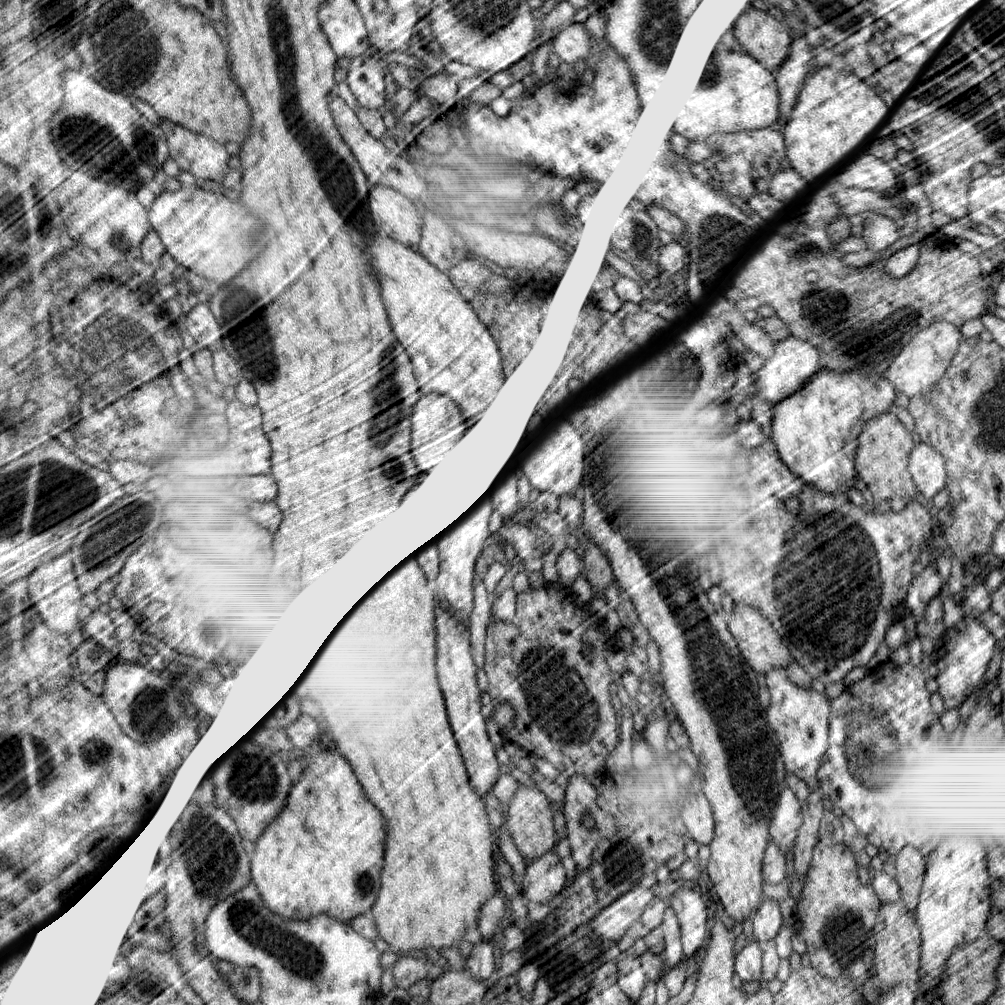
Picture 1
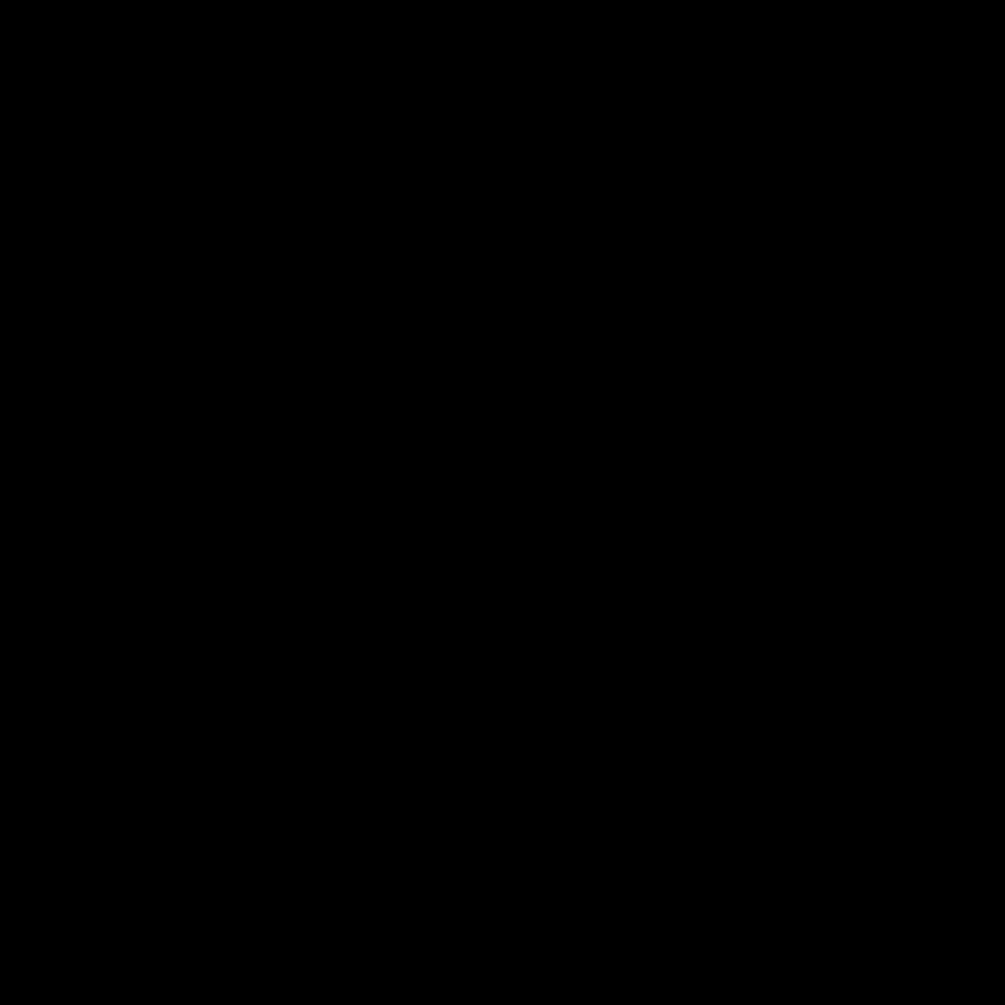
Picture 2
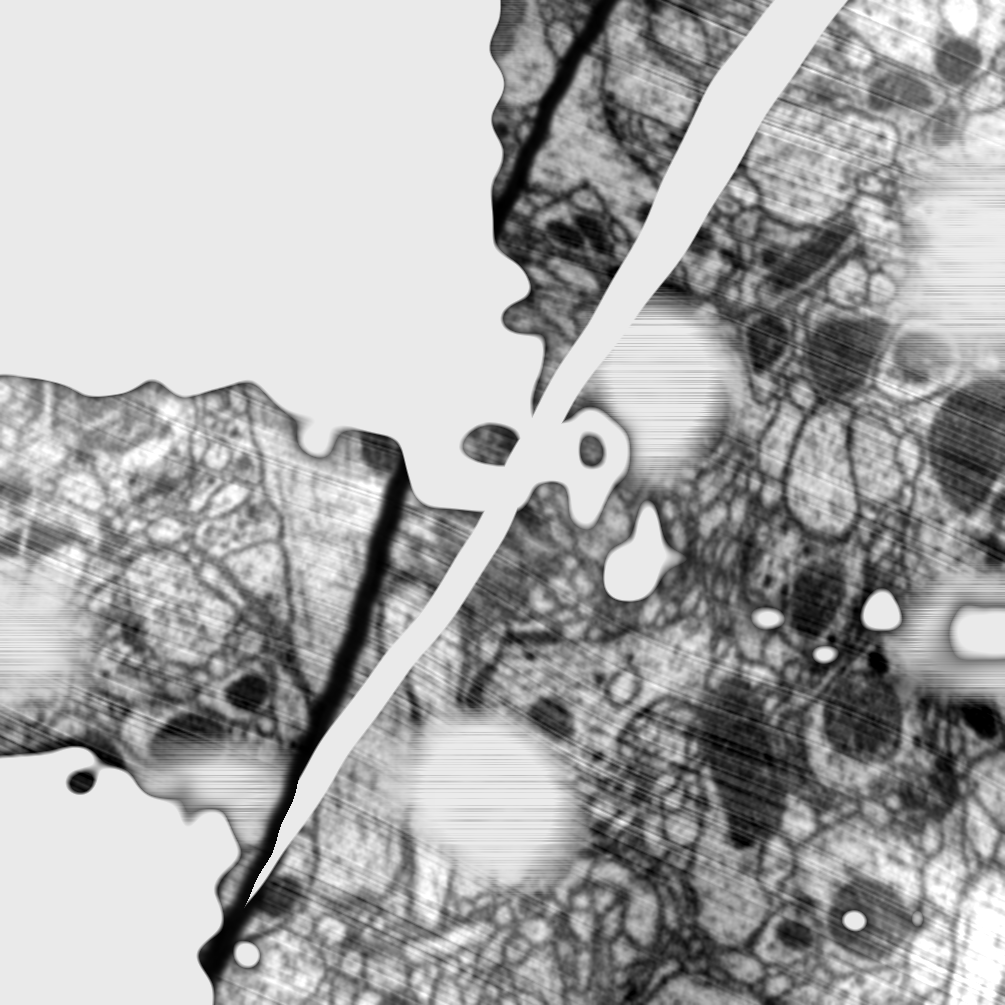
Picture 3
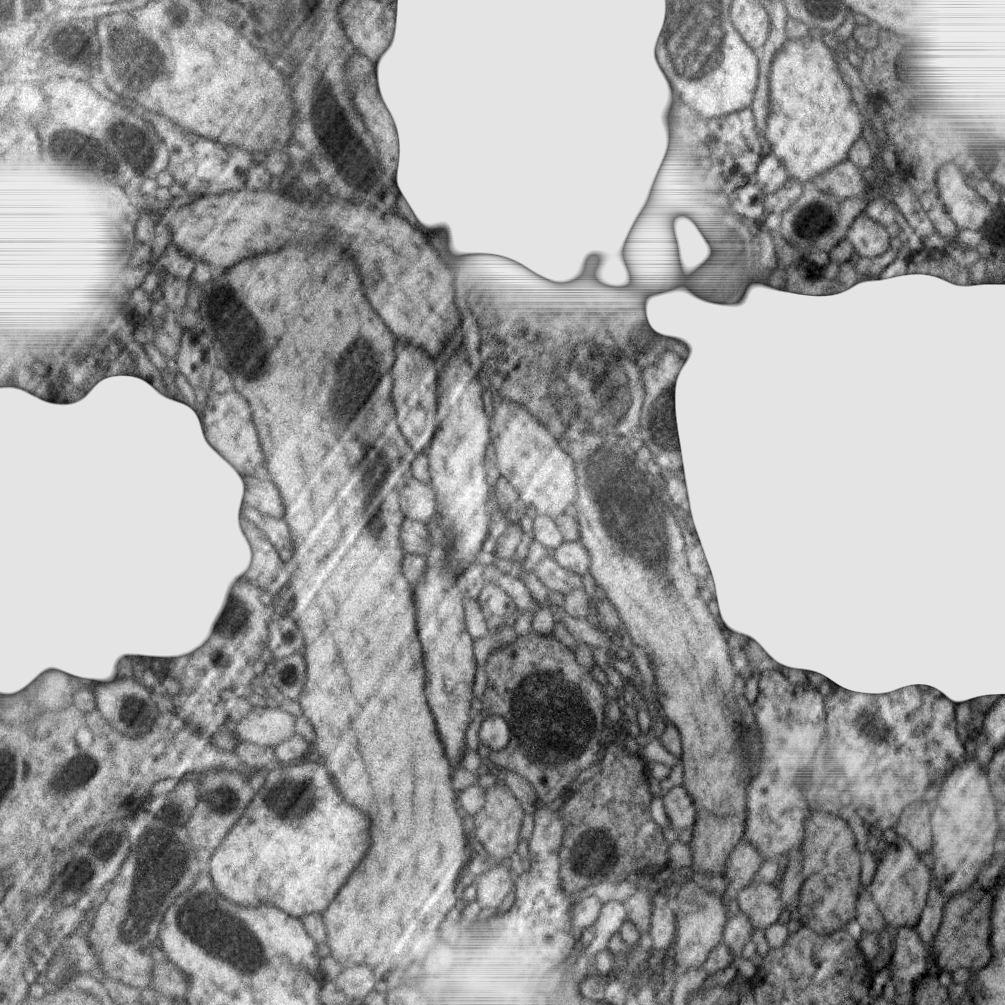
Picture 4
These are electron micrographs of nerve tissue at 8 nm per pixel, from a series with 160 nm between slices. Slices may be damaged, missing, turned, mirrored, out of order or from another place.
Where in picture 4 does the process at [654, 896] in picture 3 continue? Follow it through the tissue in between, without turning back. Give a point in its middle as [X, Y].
[665, 924]

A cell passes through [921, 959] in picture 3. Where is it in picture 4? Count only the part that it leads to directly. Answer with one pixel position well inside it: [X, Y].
[901, 885]

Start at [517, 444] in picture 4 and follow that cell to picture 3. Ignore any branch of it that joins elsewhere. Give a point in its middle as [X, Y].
[605, 531]

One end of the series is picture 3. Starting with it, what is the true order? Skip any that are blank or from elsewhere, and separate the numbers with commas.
3, 1, 4

